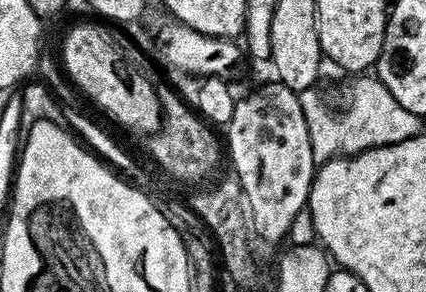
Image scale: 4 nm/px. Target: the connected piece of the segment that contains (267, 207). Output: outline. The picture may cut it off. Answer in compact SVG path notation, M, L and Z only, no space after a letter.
M271 81L266 83L263 87L258 87L255 91L250 91L246 96L239 98L235 102L232 109L232 121L225 124L224 131L226 131L226 139L224 135L224 143L228 148L228 159L234 162L233 174L236 176L238 183L242 187L242 199L244 200L245 210L248 212L248 223L254 231L263 239L266 243L278 243L283 242L287 238L289 233L289 226L292 225L293 218L296 217L301 211L307 210L310 202L310 186L314 183L314 172L316 170L316 164L314 161L314 154L312 153L312 141L308 137L308 121L304 121L304 109L300 105L298 100L299 92L288 89L288 85L279 83L277 81Z

